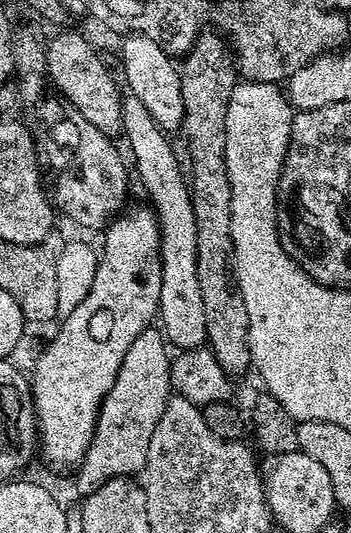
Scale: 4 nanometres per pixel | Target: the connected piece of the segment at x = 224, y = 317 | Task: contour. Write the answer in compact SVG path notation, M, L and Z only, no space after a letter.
M204 32L195 41L195 46L181 62L183 99L185 100L185 131L187 130L187 146L191 149L191 170L189 166L191 194L197 216L197 272L201 280L201 296L205 299L205 328L207 342L219 361L224 372L230 376L243 374L252 369L251 360L251 321L247 311L247 302L239 291L233 277L233 259L235 244L231 234L231 205L234 193L231 191L229 168L225 158L225 142L227 140L227 117L229 116L229 100L233 96L233 88L240 85L241 78L237 73L235 55L228 39L219 32Z

